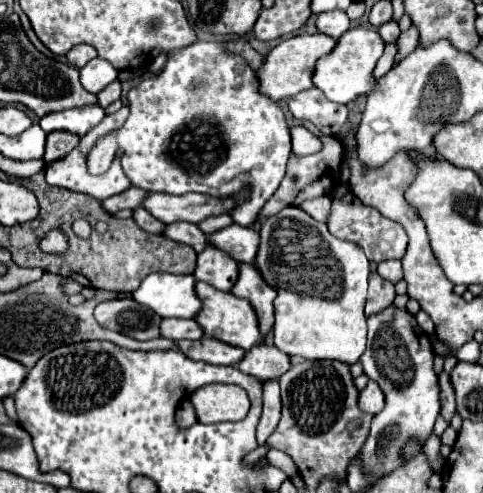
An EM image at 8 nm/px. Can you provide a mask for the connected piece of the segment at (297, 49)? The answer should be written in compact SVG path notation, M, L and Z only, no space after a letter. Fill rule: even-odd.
M316 33L316 35L298 35L298 37L290 37L284 39L282 43L278 43L264 59L264 63L260 65L260 69L256 71L258 75L258 91L266 97L270 97L272 101L280 101L280 99L288 99L304 89L312 87L312 73L314 73L314 63L318 57L330 53L336 45L336 39Z

